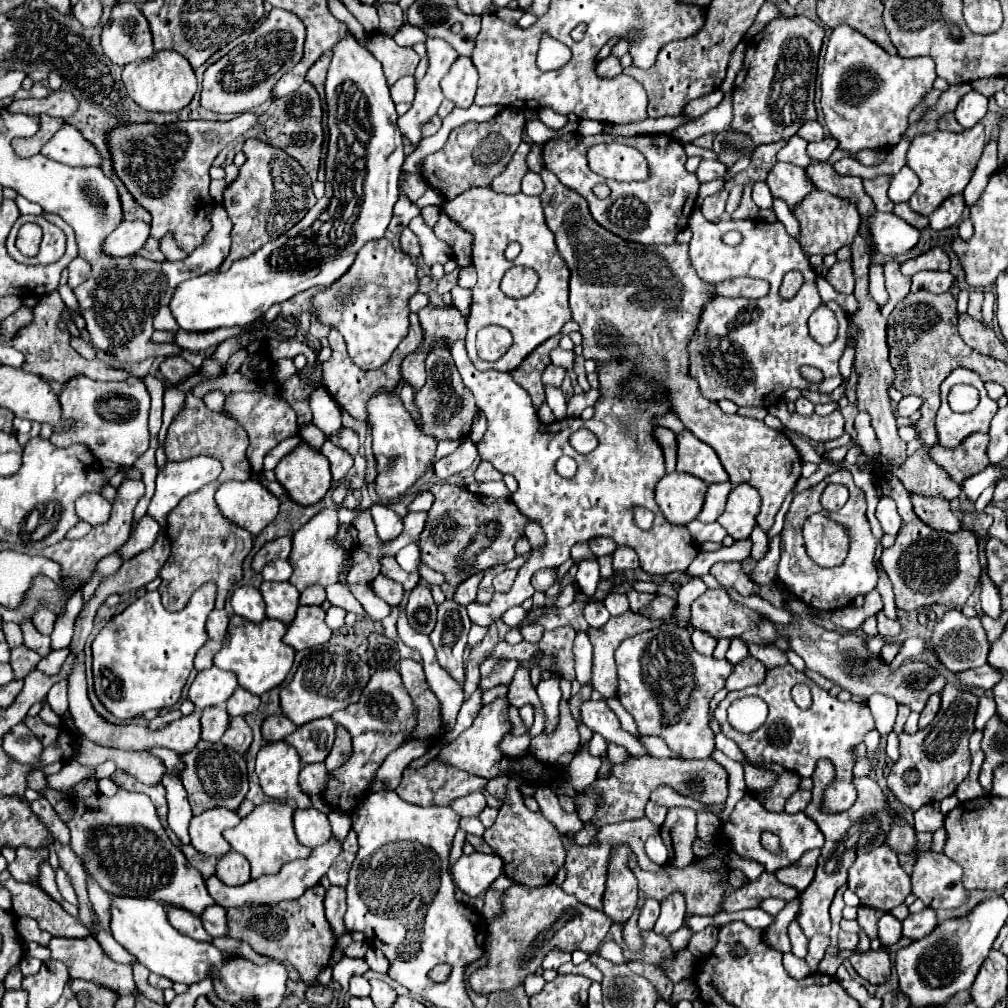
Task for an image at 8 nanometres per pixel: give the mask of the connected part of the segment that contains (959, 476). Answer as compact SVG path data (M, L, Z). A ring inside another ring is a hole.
M972 433L972 437L964 439L956 449L936 446L930 451L930 456L950 473L956 483L962 483L966 477L976 475L990 465L986 457L988 441L990 437L986 433Z

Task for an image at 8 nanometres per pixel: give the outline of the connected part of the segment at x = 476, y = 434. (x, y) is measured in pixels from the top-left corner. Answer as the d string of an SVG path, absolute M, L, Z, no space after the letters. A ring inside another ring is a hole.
M476 411L476 417L474 417L474 421L472 421L472 429L470 429L468 439L470 439L472 443L476 443L476 441L480 441L480 437L482 437L484 433L486 433L486 417L484 417L484 413Z

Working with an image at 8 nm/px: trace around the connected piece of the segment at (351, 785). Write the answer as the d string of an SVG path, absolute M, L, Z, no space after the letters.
M392 667L392 669L374 671L368 685L364 687L364 693L360 695L360 701L350 705L348 709L342 709L340 713L334 713L332 719L352 735L354 751L352 751L352 757L342 767L330 773L328 787L322 797L334 809L351 814L356 809L360 797L368 793L372 777L376 769L382 765L382 761L386 759L386 755L396 747L400 747L406 741L408 733L414 729L416 711L412 707L410 695L402 685L400 673Z

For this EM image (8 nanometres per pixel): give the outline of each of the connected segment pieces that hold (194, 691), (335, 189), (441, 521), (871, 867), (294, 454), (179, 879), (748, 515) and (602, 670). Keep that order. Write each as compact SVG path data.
M216 665L210 669L198 671L196 679L190 685L188 699L198 707L210 707L210 705L222 705L228 701L228 697L238 689L238 679L230 671L222 671Z
M352 35L342 37L332 49L332 61L326 77L328 105L328 153L326 153L326 193L288 233L266 243L256 253L236 261L226 273L212 271L178 285L170 309L178 325L186 331L210 331L218 327L244 327L260 319L268 307L284 303L294 295L312 289L334 285L354 263L358 251L368 243L382 239L392 217L392 207L400 197L398 177L404 163L400 129L396 125L396 109L386 85L382 65L372 53Z
M446 483L434 485L430 491L436 499L428 511L428 521L418 545L422 551L422 563L434 571L440 571L448 585L458 587L474 571L484 571L516 557L514 543L524 533L524 525L512 525L512 515L516 515L518 509L510 509L510 501L504 503L504 499L492 497L480 499L468 489Z
M882 845L882 847L872 849L872 853L864 853L864 855L856 857L854 865L850 867L848 889L852 889L860 897L862 905L890 911L890 909L902 905L904 899L910 895L910 877L900 867L898 855Z
M306 441L292 449L276 465L278 483L300 505L318 503L330 489L330 465L328 459Z
M118 789L114 797L100 793L82 799L72 797L72 817L66 821L72 835L72 851L86 875L114 897L148 897L158 903L172 903L194 915L212 905L206 883L178 847L174 847L160 825L152 801L144 793Z
M742 483L730 491L726 509L718 517L718 523L728 531L728 535L732 535L738 541L752 533L758 511L760 511L758 491L752 485Z
M626 611L618 617L610 617L610 621L600 629L588 629L590 641L594 645L594 659L592 659L592 687L604 697L616 697L618 679L616 679L616 663L614 651L616 647L642 631L654 629L662 625L660 621L652 621L644 615Z

